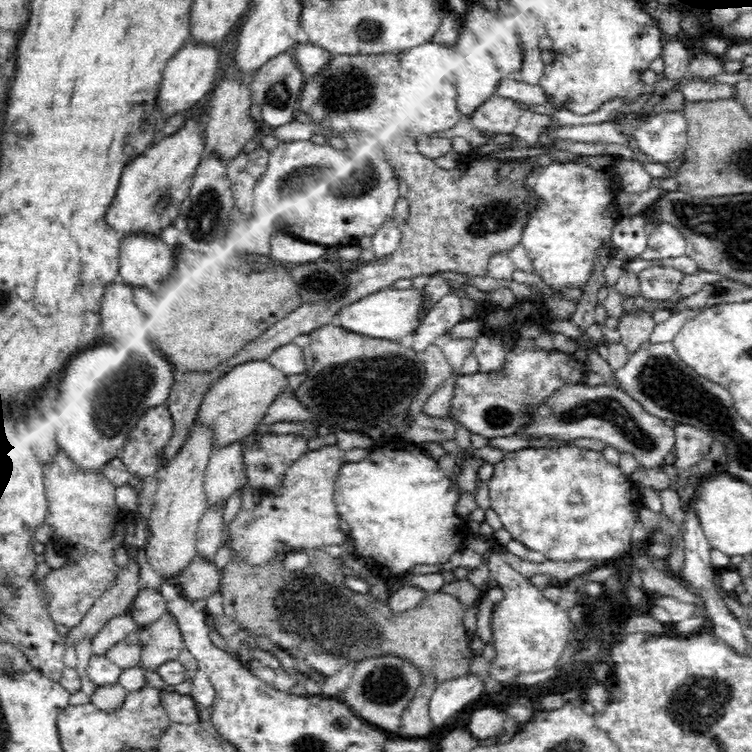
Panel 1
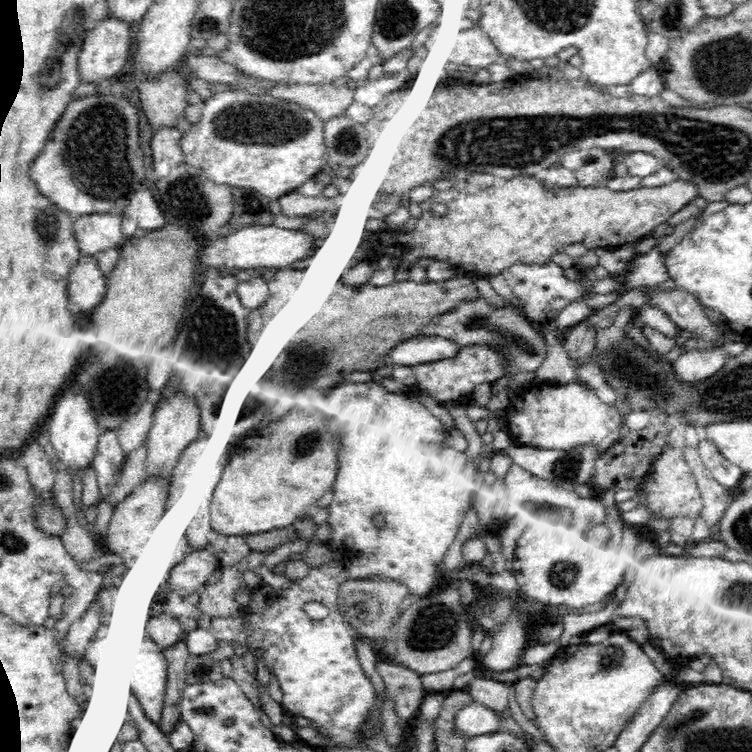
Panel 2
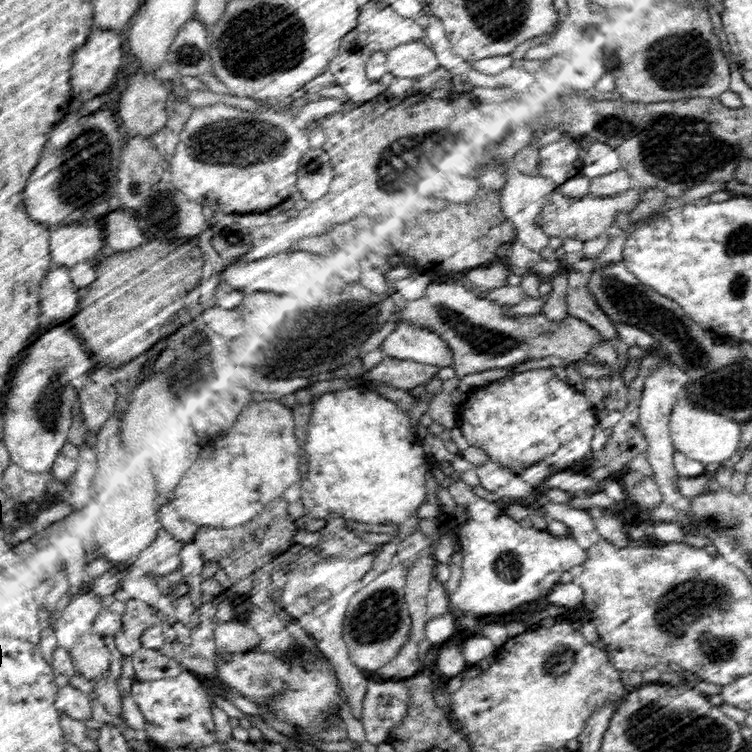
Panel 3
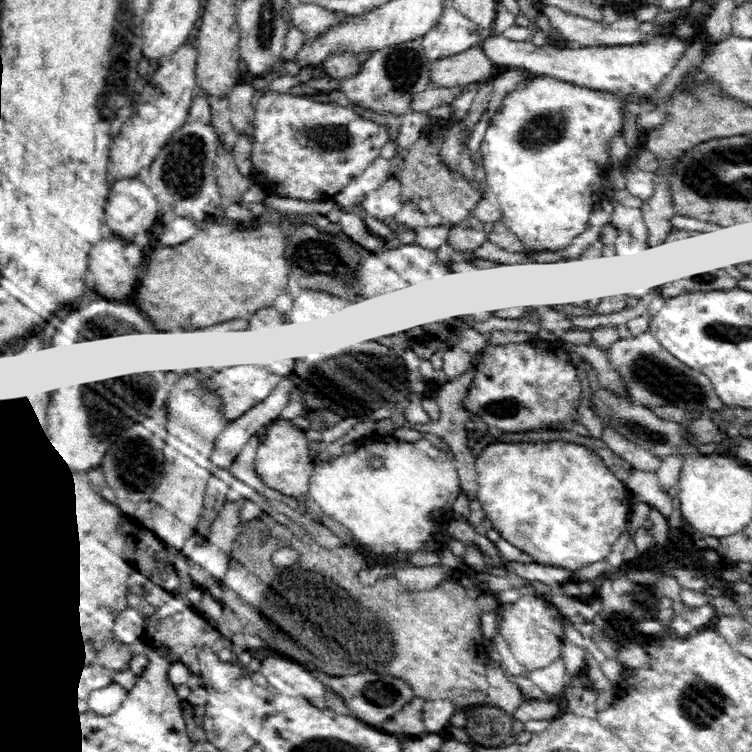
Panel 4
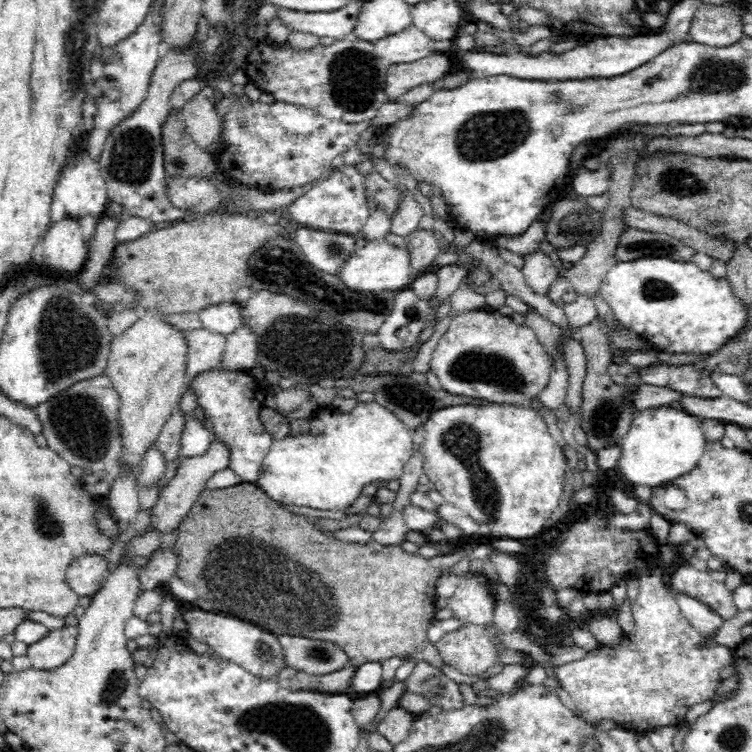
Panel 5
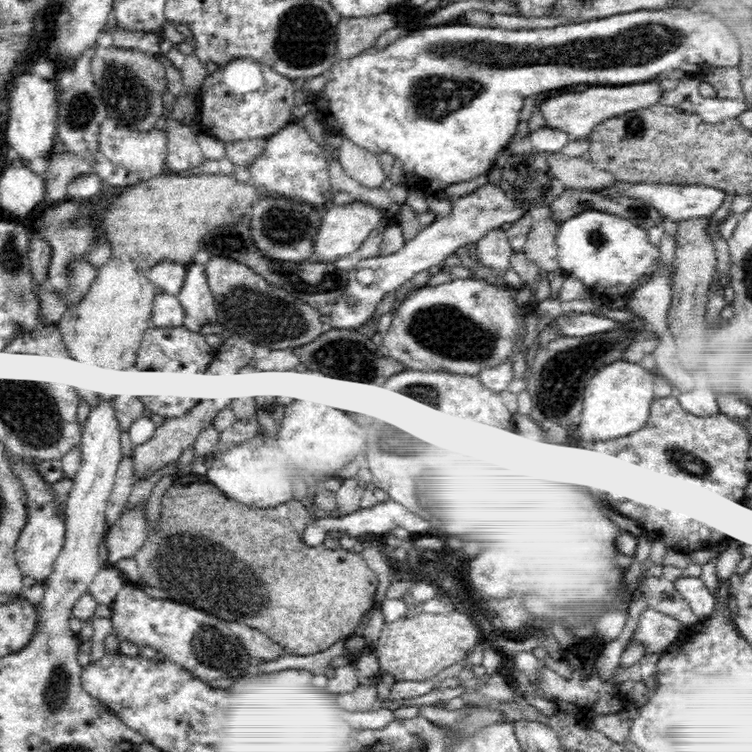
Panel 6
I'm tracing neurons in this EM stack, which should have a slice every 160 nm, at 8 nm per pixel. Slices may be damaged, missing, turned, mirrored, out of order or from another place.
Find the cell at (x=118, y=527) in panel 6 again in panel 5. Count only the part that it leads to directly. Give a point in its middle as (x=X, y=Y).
(x=162, y=564)

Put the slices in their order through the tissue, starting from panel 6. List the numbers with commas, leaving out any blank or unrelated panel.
6, 5, 4, 1, 3, 2

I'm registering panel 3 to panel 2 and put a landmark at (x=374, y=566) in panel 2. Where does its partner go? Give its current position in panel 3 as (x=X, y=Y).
(x=326, y=560)

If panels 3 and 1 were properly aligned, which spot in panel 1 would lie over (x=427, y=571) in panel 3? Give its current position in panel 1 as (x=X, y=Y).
(x=450, y=638)

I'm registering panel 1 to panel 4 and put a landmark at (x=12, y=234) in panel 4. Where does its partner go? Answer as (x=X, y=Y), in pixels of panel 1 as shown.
(x=25, y=262)

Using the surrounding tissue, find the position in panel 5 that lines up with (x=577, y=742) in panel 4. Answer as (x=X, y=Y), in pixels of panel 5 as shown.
(x=521, y=699)

